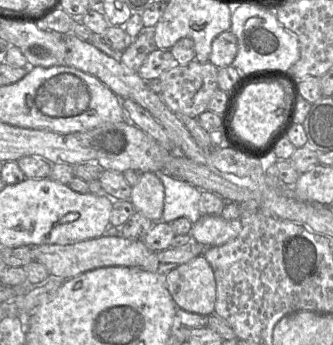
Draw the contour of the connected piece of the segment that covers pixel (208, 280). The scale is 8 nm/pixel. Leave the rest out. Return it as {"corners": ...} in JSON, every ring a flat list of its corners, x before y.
{"corners":[[202,255,165,275,167,289,178,308,211,315,216,302,216,281,211,265]]}

